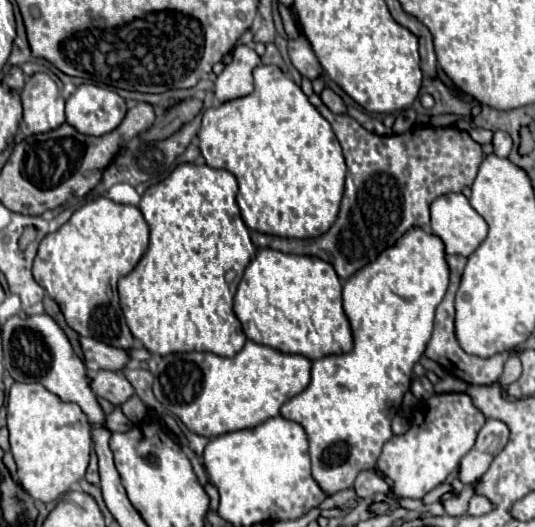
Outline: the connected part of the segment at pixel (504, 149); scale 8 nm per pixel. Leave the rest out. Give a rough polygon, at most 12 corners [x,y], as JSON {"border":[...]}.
{"border":[[502,130],[494,132],[496,156],[506,158],[512,150],[512,138]]}

